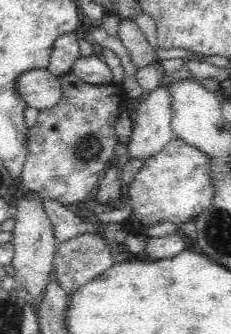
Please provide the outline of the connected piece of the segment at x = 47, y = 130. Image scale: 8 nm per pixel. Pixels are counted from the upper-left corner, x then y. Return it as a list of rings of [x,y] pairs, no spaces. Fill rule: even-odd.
[[[71,72],[61,75],[59,79],[62,91],[60,102],[48,110],[39,111],[36,124],[28,130],[28,154],[21,175],[21,185],[30,191],[38,192],[45,200],[54,199],[66,205],[84,202],[100,183],[105,166],[113,161],[112,154],[116,152],[118,143],[116,120],[128,98],[126,89],[119,83],[94,85],[84,82]]]

